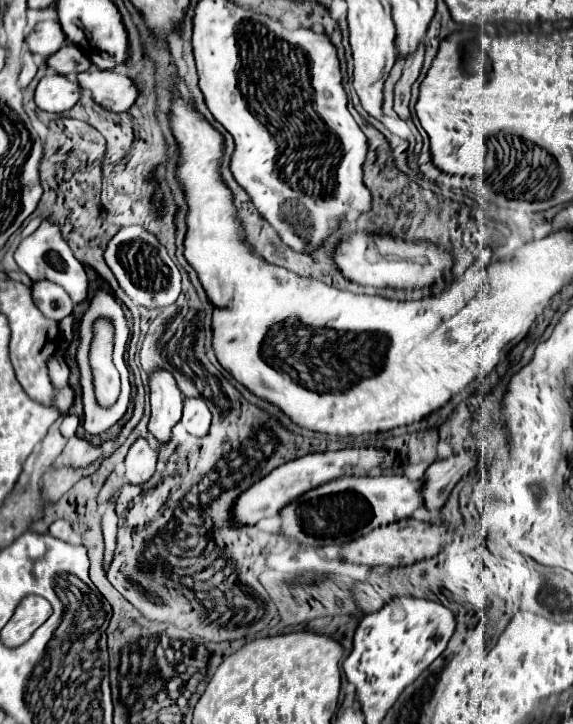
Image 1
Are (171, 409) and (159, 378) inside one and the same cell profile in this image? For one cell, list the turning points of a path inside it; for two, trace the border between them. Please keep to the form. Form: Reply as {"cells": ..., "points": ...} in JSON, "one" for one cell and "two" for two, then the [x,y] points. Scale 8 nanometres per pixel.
{"cells":"one","points":[[166,394]]}

